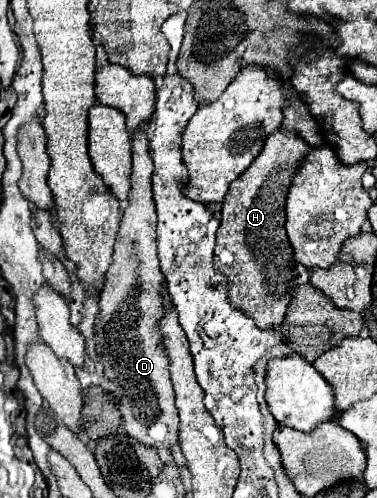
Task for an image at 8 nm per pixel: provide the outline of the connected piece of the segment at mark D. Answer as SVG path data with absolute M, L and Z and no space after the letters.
M146 128L138 130L132 136L132 190L128 198L128 208L124 210L124 218L118 230L118 238L114 244L114 262L106 272L104 290L100 294L100 322L96 326L96 344L100 352L100 360L104 364L106 378L124 388L122 398L118 400L118 408L122 414L124 430L138 442L172 450L178 444L178 410L174 406L174 390L168 372L168 356L162 346L162 334L158 332L158 320L162 318L162 292L164 292L164 276L160 272L158 256L156 256L156 204L152 198L152 158L148 152L148 136Z

